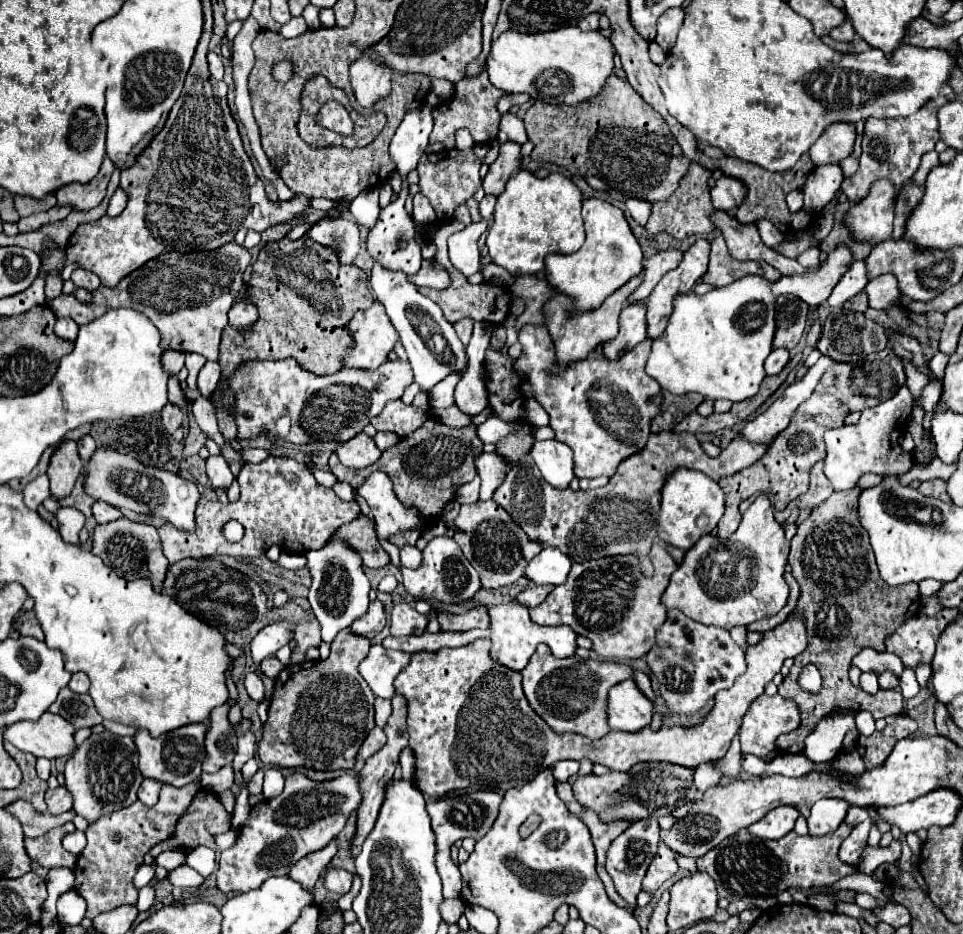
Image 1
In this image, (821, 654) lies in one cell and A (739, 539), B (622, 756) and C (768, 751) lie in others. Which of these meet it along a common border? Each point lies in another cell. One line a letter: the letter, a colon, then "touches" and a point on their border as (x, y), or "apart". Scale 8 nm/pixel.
A: touches (789, 551)
B: touches (805, 633)
C: touches (796, 727)

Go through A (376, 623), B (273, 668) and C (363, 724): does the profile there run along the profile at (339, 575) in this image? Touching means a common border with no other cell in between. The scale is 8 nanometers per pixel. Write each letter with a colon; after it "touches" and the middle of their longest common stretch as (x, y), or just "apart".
A: touches (360, 616)
B: apart
C: touches (338, 633)

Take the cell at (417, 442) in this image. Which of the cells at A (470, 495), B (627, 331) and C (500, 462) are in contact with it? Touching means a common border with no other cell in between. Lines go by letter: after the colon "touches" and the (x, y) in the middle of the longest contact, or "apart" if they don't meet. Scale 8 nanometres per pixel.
A: touches (461, 484)
B: apart
C: touches (475, 462)

